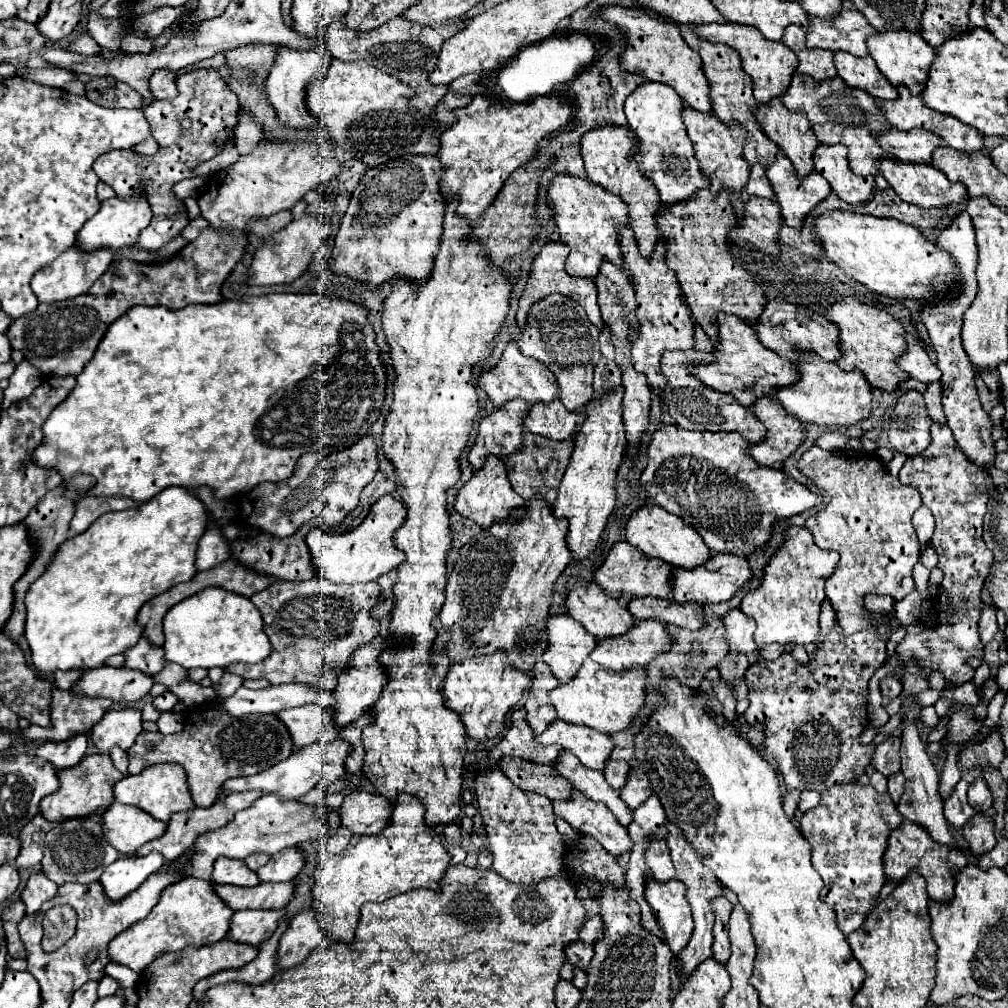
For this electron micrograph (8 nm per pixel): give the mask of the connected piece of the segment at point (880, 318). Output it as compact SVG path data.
M843 298L837 304L829 306L827 318L839 326L841 332L841 350L843 356L839 358L839 366L843 370L861 370L873 388L895 392L901 388L903 382L907 382L911 376L905 374L897 366L897 358L905 354L907 342L905 342L905 328L885 310L877 306L861 304L857 298Z

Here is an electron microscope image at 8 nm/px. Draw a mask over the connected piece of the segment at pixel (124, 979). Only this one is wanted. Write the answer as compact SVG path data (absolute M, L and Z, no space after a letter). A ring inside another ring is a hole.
M109 962L107 968L105 968L105 974L111 976L111 978L115 978L123 988L135 986L135 982L137 982L137 978L139 978L131 968L127 968L127 966L119 964L119 962Z

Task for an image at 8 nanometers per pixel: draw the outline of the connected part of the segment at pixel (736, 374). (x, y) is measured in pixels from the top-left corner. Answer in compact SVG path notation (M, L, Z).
M723 312L719 314L719 342L713 348L713 356L717 358L715 364L699 364L693 366L691 372L709 388L735 396L735 400L745 408L753 408L761 396L773 396L779 386L791 386L799 380L797 368L787 358L767 350L759 342L753 326L735 316L731 316L731 324L727 324L727 314Z

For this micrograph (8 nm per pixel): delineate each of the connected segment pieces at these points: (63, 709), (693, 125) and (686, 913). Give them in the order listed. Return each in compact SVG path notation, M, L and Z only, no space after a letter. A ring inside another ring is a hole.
M53 690L53 708L51 708L51 726L39 728L31 724L23 730L23 736L29 740L53 740L61 742L79 732L91 732L95 722L113 706L107 698L89 698L79 696L71 690Z
M685 108L683 112L683 122L689 134L689 140L693 142L695 158L699 160L699 168L705 174L705 178L711 182L710 191L716 194L724 188L731 192L741 192L747 186L749 180L749 170L751 166L743 158L743 146L747 142L747 132L743 126L733 124L725 126L715 114L703 114L693 108Z
M647 880L645 900L651 904L673 954L679 954L679 950L687 946L693 934L691 906L685 898L683 882L671 880L661 884L655 880Z

